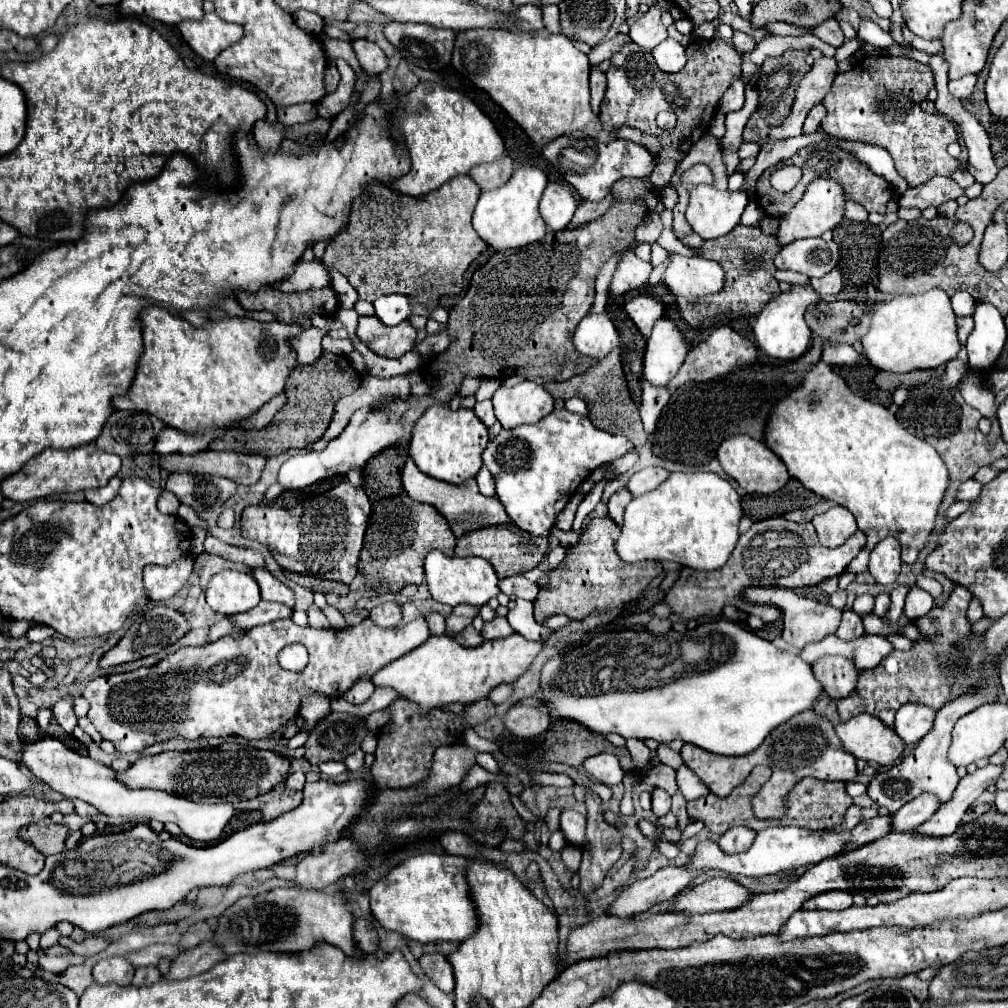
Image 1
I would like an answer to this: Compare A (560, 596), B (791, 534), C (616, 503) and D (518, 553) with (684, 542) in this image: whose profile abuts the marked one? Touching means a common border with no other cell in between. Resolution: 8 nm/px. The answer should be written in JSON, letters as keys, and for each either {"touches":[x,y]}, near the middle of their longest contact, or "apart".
{"A":{"touches":[628,561]},"B":{"touches":[714,569]},"C":{"touches":[624,511]},"D":"apart"}

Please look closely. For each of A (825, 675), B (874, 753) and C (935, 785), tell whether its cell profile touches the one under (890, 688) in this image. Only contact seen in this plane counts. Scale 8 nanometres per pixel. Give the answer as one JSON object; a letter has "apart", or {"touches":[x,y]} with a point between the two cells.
{"A":{"touches":[851,692]},"B":{"touches":[860,713]},"C":{"touches":[951,700]}}

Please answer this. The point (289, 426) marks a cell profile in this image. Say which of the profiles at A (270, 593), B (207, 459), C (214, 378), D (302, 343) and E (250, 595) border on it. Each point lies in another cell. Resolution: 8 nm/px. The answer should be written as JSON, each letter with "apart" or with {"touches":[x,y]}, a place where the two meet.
{"A":"apart","B":{"touches":[238,452]},"C":{"touches":[288,377]},"D":{"touches":[312,361]},"E":"apart"}

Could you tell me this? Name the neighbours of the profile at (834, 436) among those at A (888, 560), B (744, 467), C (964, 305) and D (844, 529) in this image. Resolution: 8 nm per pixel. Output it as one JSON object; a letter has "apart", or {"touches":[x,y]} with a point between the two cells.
{"A":{"touches":[882,539]},"B":{"touches":[779,457]},"C":"apart","D":{"touches":[851,513]}}

